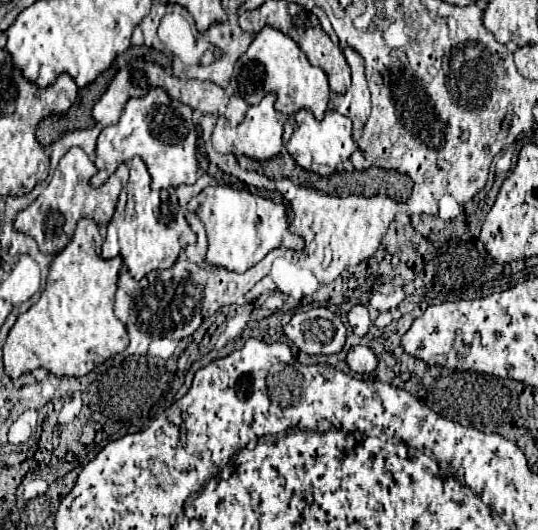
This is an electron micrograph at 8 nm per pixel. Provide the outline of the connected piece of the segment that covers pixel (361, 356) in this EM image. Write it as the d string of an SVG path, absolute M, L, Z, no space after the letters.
M353 346L349 352L347 352L347 366L353 370L353 372L359 372L359 374L369 374L377 368L377 356L373 354L371 348L367 346Z

